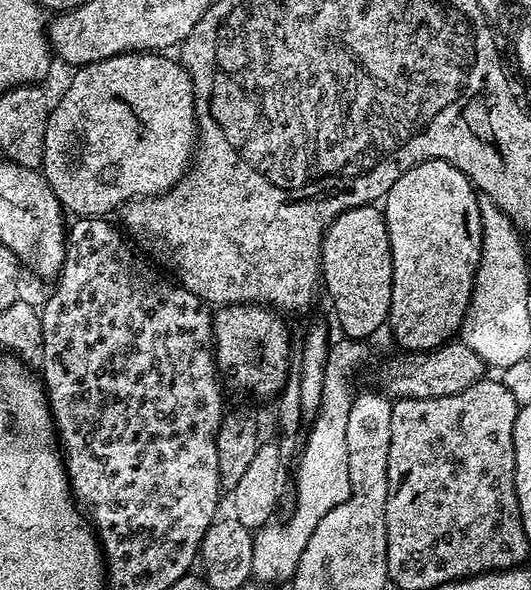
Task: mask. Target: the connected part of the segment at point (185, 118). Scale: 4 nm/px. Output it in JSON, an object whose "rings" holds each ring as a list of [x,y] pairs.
{"rings":[[[130,52],[128,54],[116,54],[107,60],[99,60],[95,64],[87,64],[76,71],[69,87],[61,94],[61,99],[56,99],[55,105],[50,109],[47,120],[47,132],[43,140],[43,160],[40,169],[43,171],[47,184],[51,184],[51,192],[61,202],[62,207],[70,215],[77,218],[100,218],[109,216],[112,210],[120,211],[126,203],[135,198],[151,198],[160,196],[180,180],[184,174],[188,174],[191,163],[195,158],[197,148],[197,95],[193,93],[193,81],[185,67],[176,57],[165,58],[161,52]]]}

